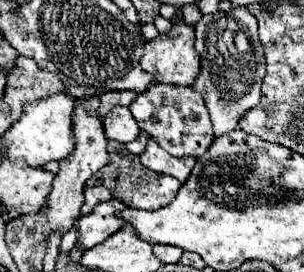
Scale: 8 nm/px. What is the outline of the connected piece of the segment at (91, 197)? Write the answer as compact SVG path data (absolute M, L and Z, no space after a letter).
M93 186L93 188L85 188L85 204L81 206L81 214L89 214L99 202L107 202L111 200L111 192L103 186Z

